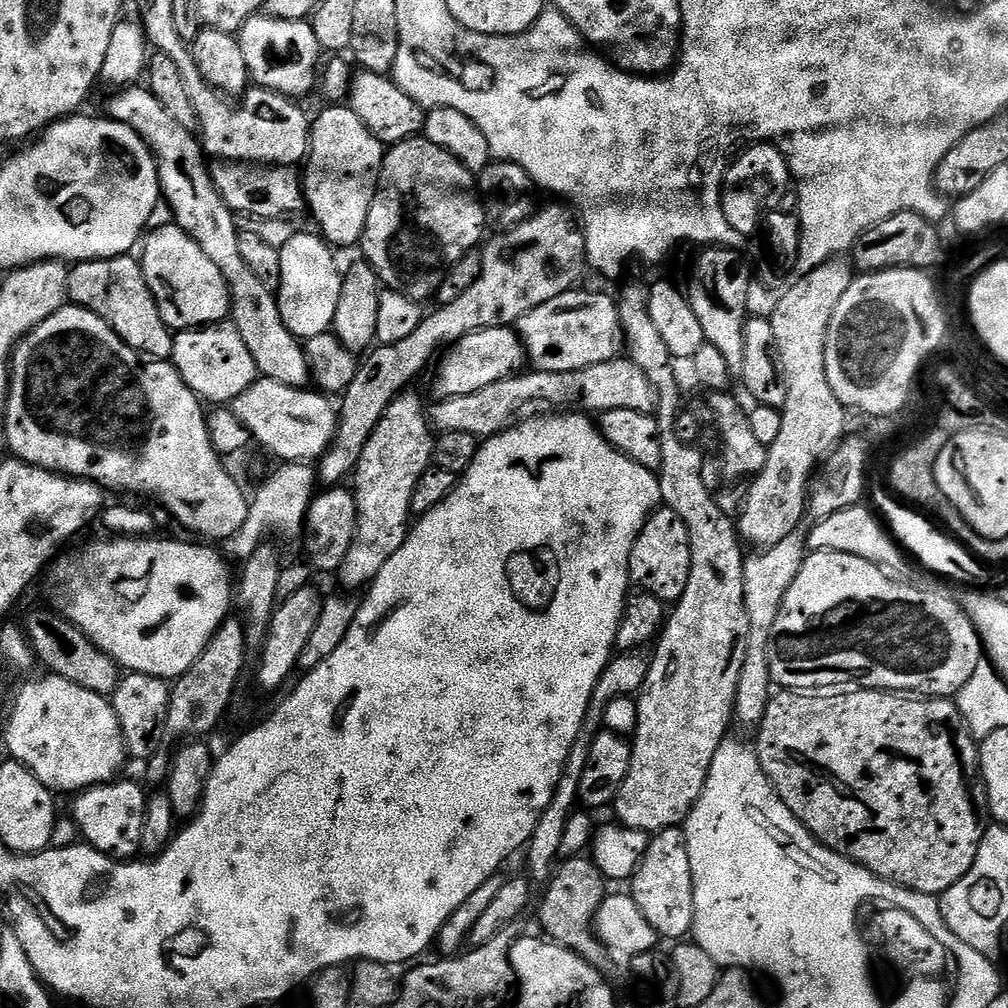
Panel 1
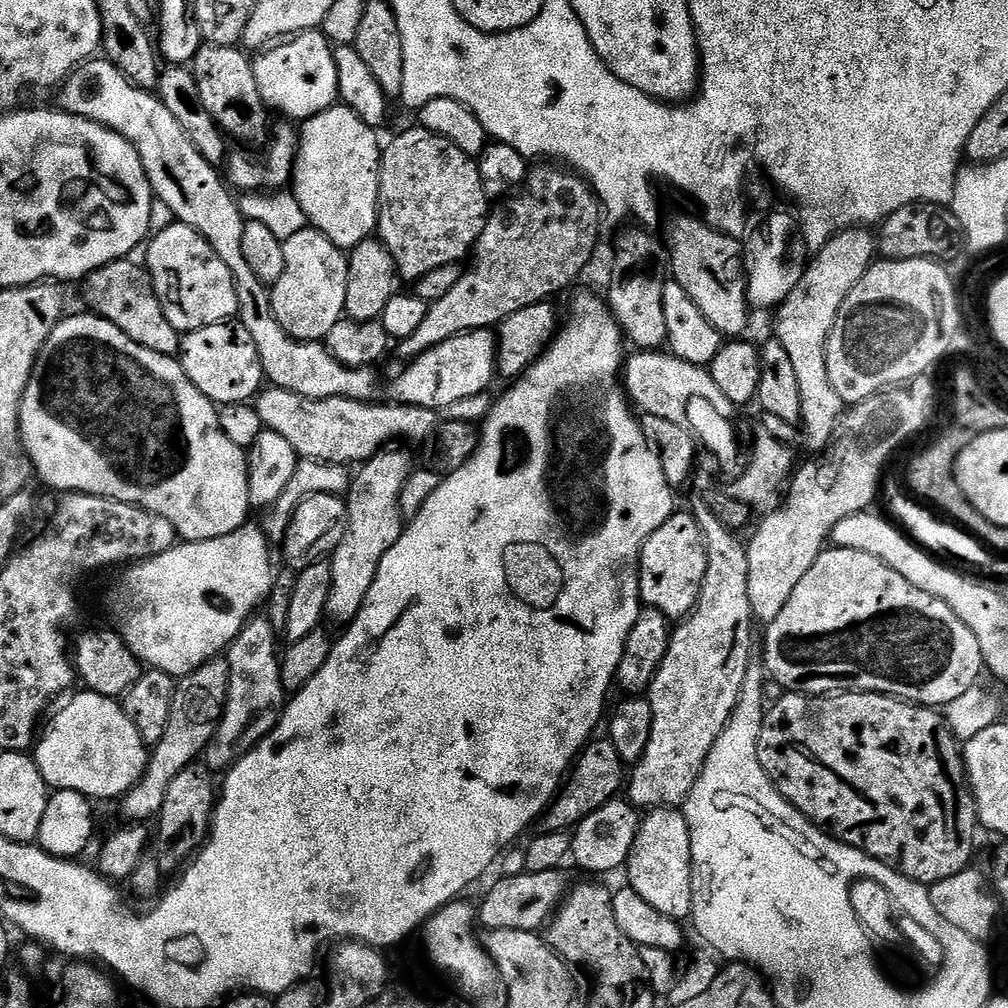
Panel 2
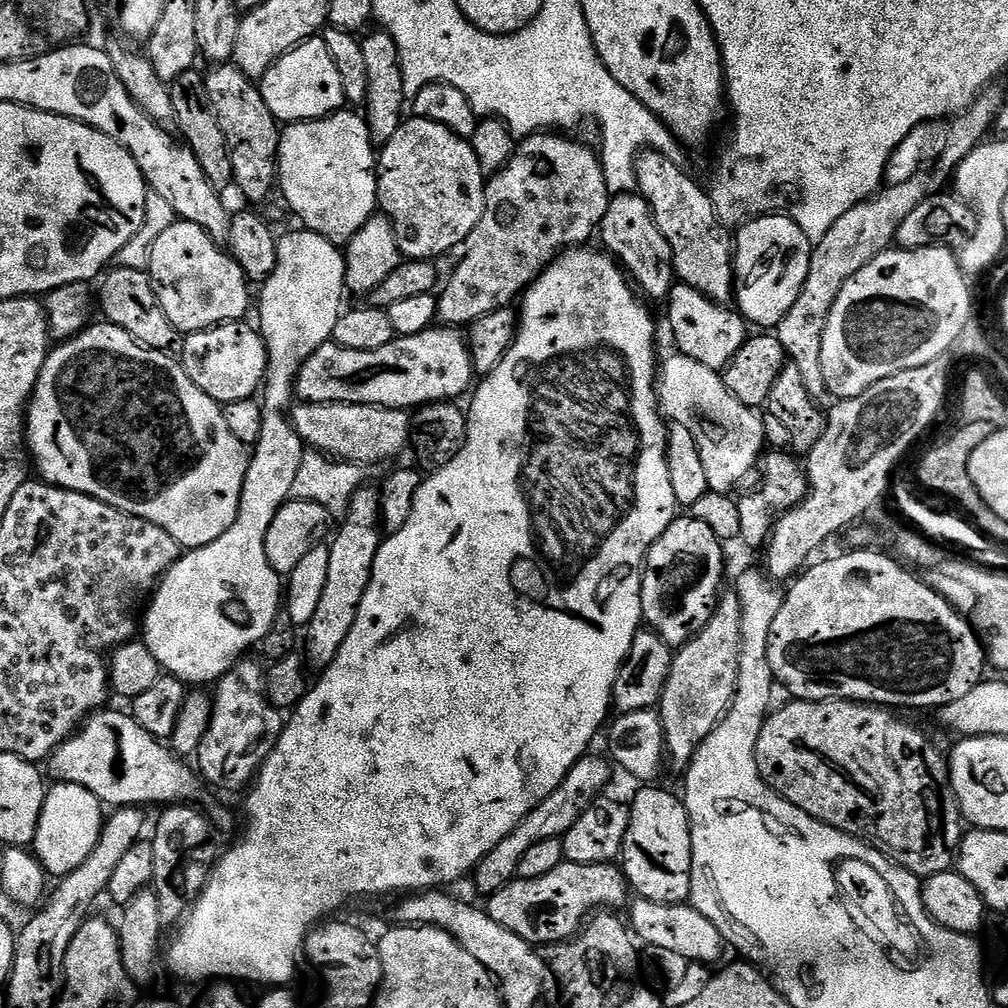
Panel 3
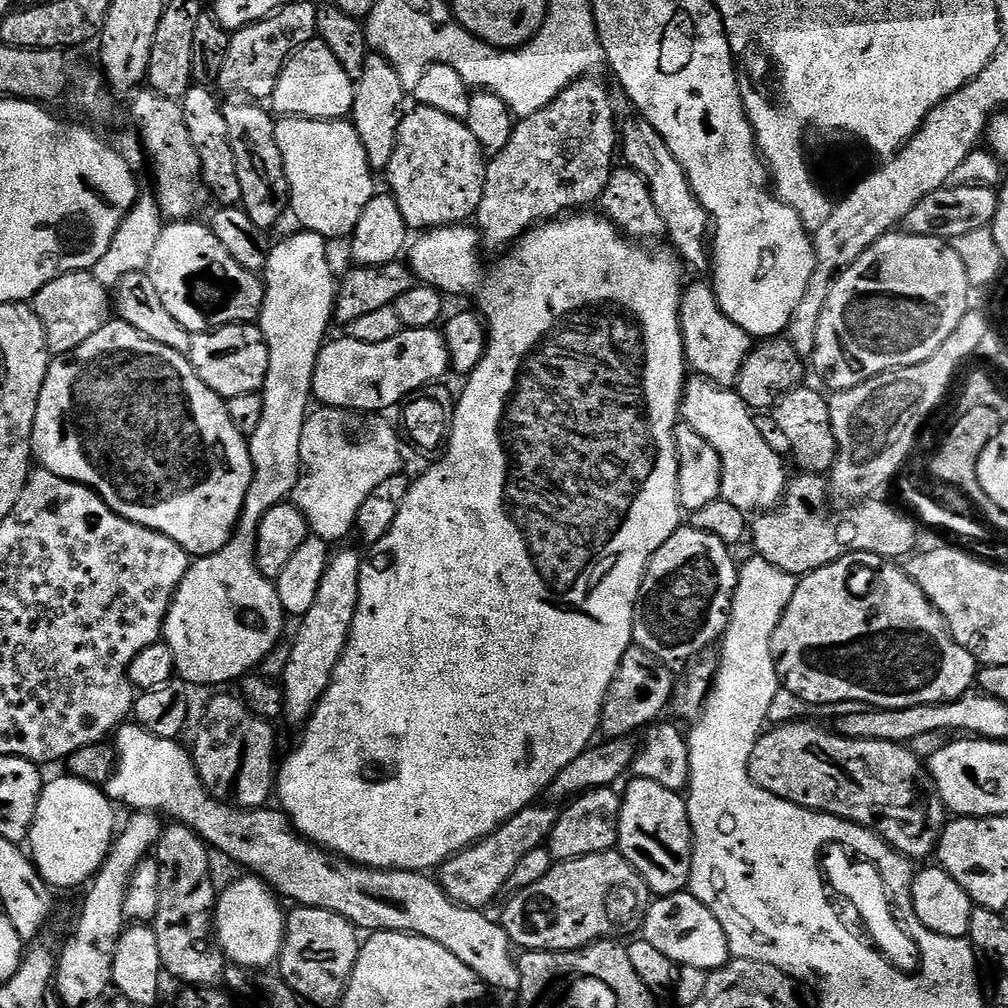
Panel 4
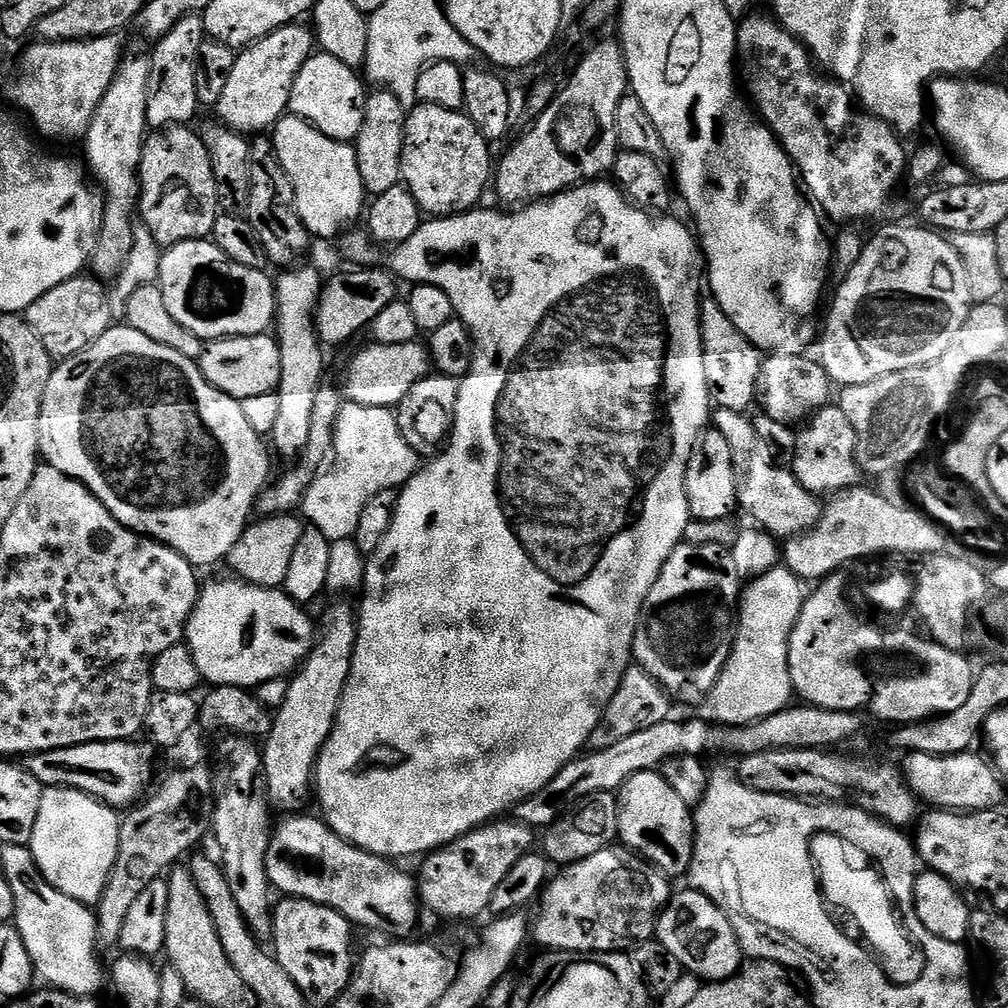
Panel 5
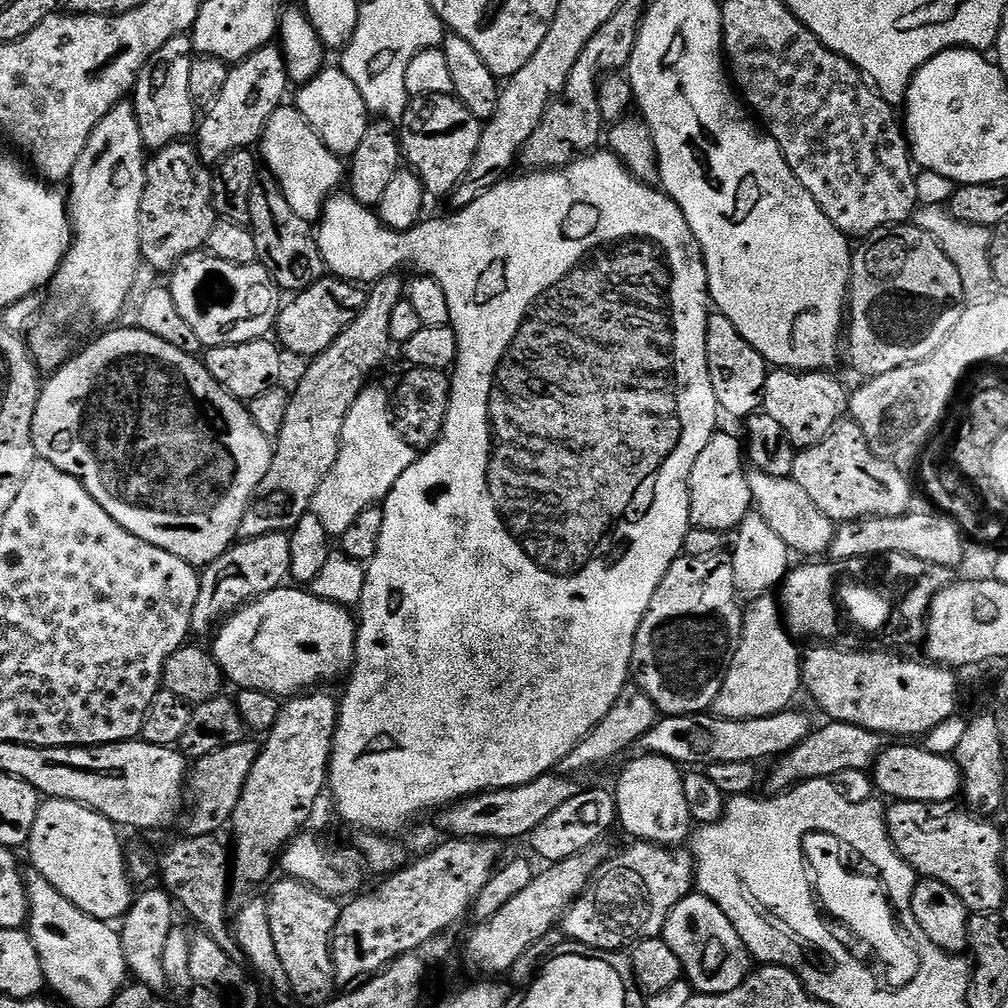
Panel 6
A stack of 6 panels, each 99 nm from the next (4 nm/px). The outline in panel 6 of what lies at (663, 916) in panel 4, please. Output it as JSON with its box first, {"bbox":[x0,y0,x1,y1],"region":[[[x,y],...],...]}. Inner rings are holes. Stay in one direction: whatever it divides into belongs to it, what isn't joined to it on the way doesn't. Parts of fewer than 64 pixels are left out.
{"bbox":[662,894,754,994],"region":[[[693,894],[682,898],[678,906],[668,916],[668,921],[662,933],[663,940],[668,943],[670,950],[678,954],[684,967],[684,976],[697,993],[726,994],[746,979],[753,971],[754,961],[748,955],[748,947],[742,942],[738,930],[722,914],[722,910],[709,898]]]}

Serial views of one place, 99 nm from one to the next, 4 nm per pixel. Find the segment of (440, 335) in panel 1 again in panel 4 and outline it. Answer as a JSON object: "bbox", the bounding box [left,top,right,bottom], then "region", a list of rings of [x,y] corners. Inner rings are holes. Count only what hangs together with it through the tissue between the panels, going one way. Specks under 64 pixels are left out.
{"bbox":[474,74,618,249],"region":[[[589,74],[575,80],[557,100],[550,102],[550,106],[523,117],[513,127],[512,137],[510,142],[506,142],[505,149],[487,161],[482,202],[474,217],[485,249],[507,249],[536,225],[587,209],[599,201],[600,195],[606,190],[606,182],[610,182],[614,167],[612,155],[618,152],[618,124],[616,128],[612,96],[607,86],[596,78]]]}

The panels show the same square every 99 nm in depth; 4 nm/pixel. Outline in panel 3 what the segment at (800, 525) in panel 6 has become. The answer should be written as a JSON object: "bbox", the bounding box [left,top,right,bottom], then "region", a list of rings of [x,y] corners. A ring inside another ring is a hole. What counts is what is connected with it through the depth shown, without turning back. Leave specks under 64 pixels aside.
{"bbox":[658,354,766,494],"region":[[[672,354],[658,372],[658,403],[671,423],[686,426],[694,434],[706,470],[708,491],[729,494],[735,484],[742,483],[755,468],[757,471],[766,448],[764,416],[738,402],[726,390],[721,373],[702,366],[702,362],[694,362],[694,358]]]}

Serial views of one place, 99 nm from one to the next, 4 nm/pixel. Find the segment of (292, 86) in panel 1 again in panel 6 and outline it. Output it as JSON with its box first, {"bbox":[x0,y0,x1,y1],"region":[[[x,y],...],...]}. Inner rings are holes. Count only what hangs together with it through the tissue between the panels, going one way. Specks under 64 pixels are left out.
{"bbox":[294,67,370,158],"region":[[[325,67],[310,82],[299,85],[300,92],[294,100],[294,106],[306,118],[306,122],[316,131],[318,138],[329,150],[341,158],[350,158],[362,138],[366,138],[366,130],[370,123],[370,113],[366,102],[362,102],[362,94],[358,94],[358,86],[350,82],[343,67]]]}

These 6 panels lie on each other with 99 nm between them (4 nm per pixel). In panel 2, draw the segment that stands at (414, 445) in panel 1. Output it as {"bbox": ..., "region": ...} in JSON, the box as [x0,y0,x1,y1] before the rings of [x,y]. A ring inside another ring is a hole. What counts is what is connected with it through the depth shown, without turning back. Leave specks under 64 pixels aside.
{"bbox":[324,446,414,626],"region":[[[389,446],[374,453],[355,469],[351,477],[346,493],[346,534],[342,534],[342,542],[330,557],[332,581],[324,607],[327,619],[339,626],[351,624],[358,610],[362,610],[362,602],[366,602],[366,594],[370,594],[370,586],[374,586],[374,578],[382,558],[386,558],[386,550],[396,545],[405,530],[406,521],[400,513],[399,500],[402,486],[414,470],[414,463],[400,448],[403,447]]]}

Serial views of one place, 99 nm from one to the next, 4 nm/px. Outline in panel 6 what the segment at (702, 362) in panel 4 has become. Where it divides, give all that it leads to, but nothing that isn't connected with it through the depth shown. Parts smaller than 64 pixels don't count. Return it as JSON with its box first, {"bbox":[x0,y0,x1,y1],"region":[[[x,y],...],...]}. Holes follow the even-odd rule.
{"bbox":[706,310,770,418],"region":[[[718,310],[709,315],[706,326],[706,362],[716,407],[723,415],[725,412],[728,416],[747,418],[761,411],[770,365],[754,346],[750,346],[750,342],[746,342],[746,338],[742,338],[742,334],[738,334],[738,326]]]}

